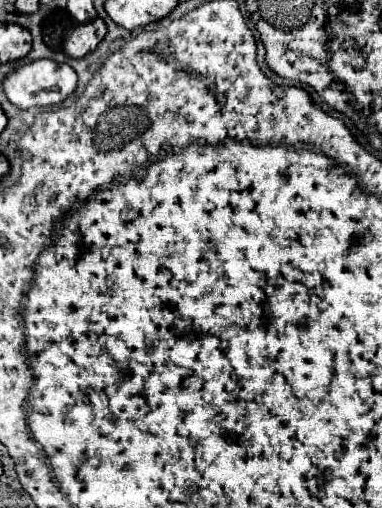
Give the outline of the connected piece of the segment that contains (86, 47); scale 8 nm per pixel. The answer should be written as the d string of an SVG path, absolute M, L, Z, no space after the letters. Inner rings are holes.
M96 18L88 24L80 24L66 40L64 52L70 58L84 58L98 48L98 44L104 40L104 36L106 36L106 24L102 18Z

